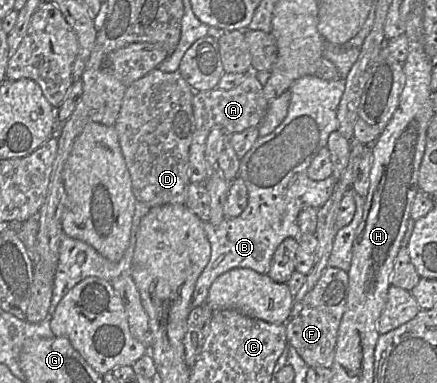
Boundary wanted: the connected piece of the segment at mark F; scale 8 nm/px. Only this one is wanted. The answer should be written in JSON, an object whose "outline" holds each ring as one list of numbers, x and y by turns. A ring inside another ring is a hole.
{"outline":[[326,267,313,289,302,300,297,316,291,316,287,321,287,343,295,348,309,367,332,367,338,329,346,308,348,291,348,273,339,268]]}

